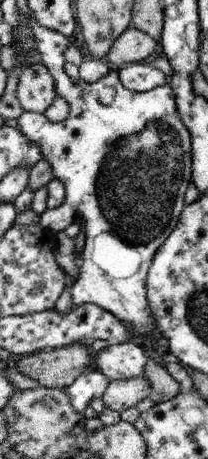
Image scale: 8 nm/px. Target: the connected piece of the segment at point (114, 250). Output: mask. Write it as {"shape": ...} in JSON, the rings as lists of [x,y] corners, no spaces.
{"shape":[[[35,16],[29,18],[36,51],[57,82],[58,97],[66,100],[70,108],[67,120],[61,122],[51,121],[44,113],[27,111],[23,111],[16,122],[23,136],[41,148],[42,158],[49,162],[53,178],[65,187],[64,203],[51,210],[45,208],[40,213],[43,228],[51,228],[58,233],[64,231],[70,221],[82,220],[85,223],[85,246],[79,261],[78,276],[73,288],[69,288],[73,306],[95,303],[111,312],[125,326],[133,326],[130,330],[138,342],[151,343],[156,341],[153,332],[157,325],[147,304],[146,276],[155,252],[177,226],[179,215],[186,205],[184,194],[191,183],[192,174],[191,136],[177,114],[173,88],[167,81],[163,86],[147,92],[129,90],[121,84],[117,68],[111,68],[97,82],[79,80],[74,83],[62,66],[64,49],[71,40],[41,26]]]}

